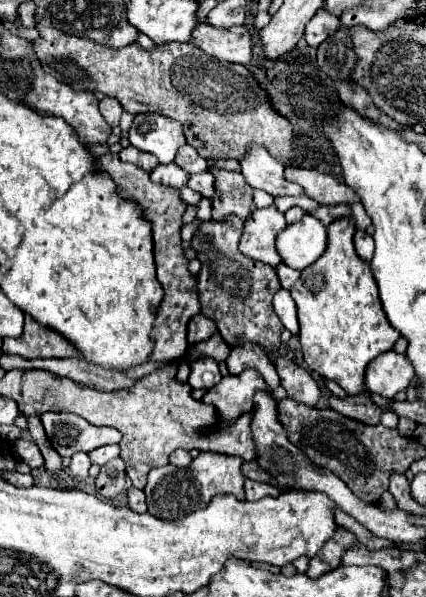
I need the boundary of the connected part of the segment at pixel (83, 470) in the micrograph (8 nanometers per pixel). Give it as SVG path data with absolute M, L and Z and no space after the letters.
M76 452L74 456L72 456L72 462L70 462L70 474L74 476L74 478L78 478L78 480L82 480L82 478L86 478L88 476L88 468L90 468L90 458L88 458L88 454L86 452Z

